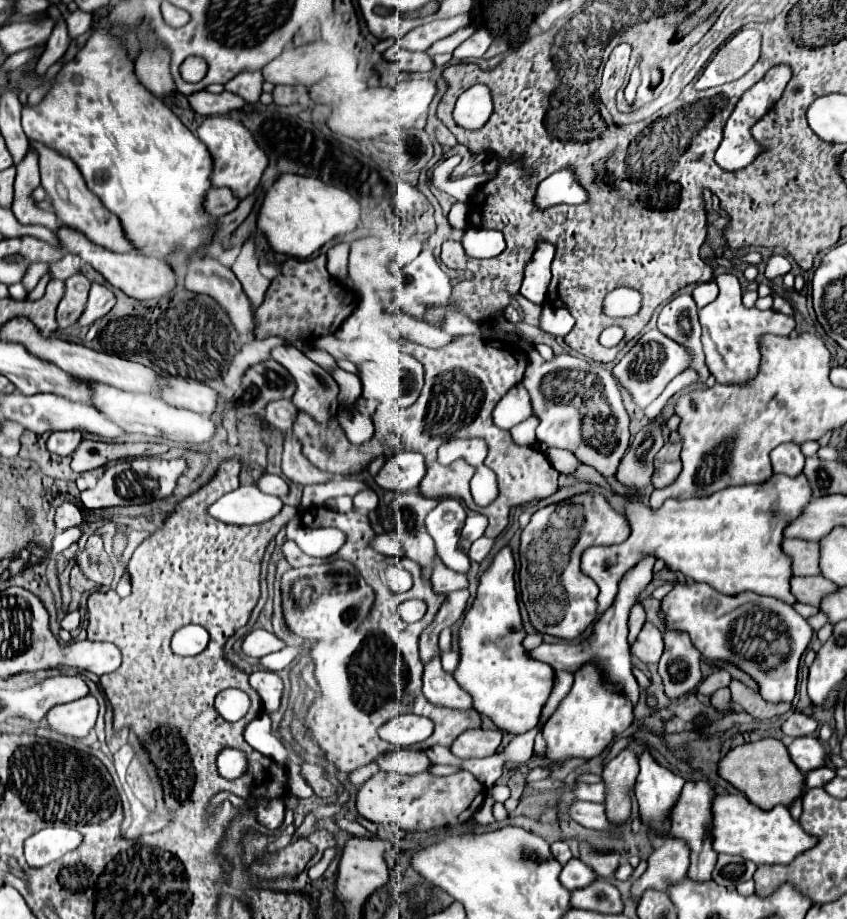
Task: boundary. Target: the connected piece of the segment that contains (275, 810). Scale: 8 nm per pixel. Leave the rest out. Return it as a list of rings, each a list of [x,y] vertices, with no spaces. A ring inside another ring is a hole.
[[[274,799],[274,803],[258,803],[258,821],[268,829],[276,829],[284,821],[284,799]]]

